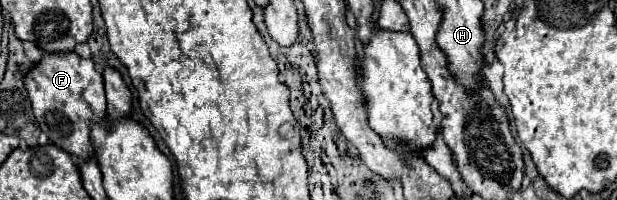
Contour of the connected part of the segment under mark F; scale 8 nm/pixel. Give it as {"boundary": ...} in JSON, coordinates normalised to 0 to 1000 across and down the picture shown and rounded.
{"boundary":[[[118,255],[73,265],[70,295],[47,345],[37,415],[53,525],[53,575],[83,715],[135,805],[144,795],[151,775],[144,625],[170,585],[170,455],[157,325]]]}

